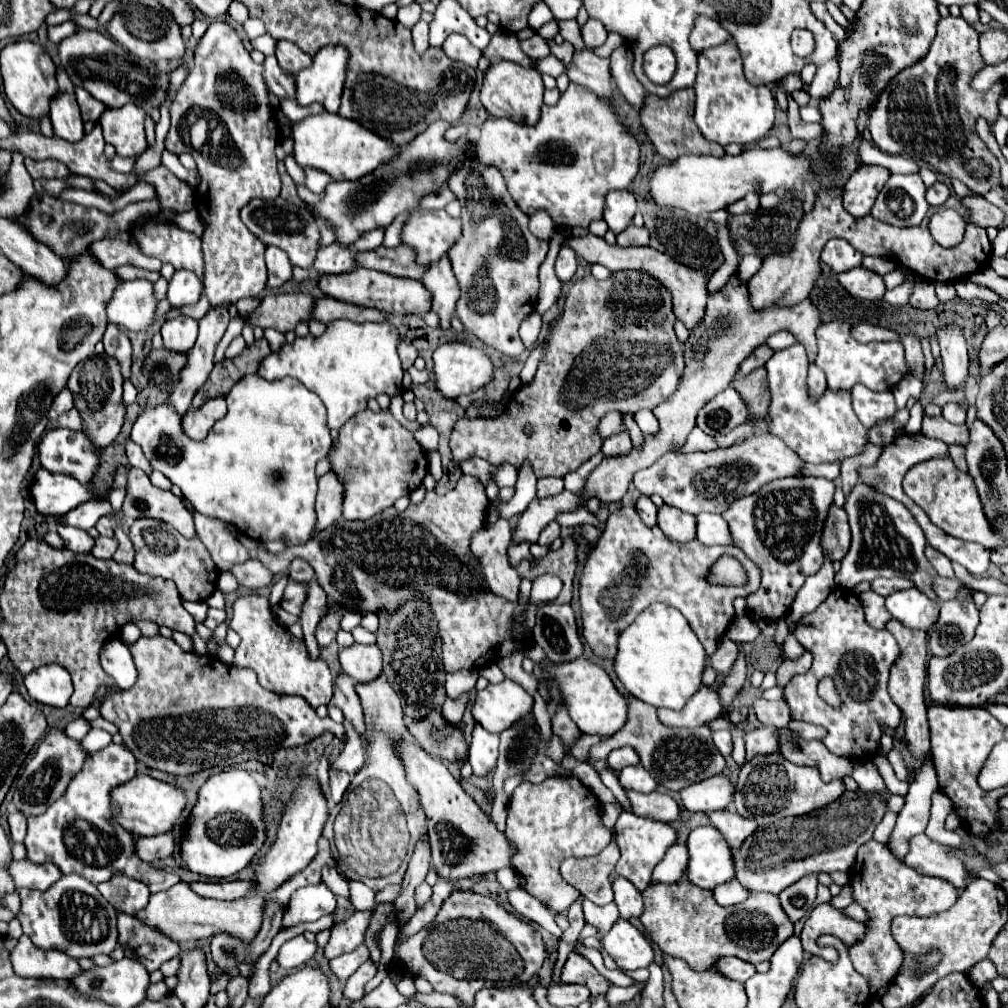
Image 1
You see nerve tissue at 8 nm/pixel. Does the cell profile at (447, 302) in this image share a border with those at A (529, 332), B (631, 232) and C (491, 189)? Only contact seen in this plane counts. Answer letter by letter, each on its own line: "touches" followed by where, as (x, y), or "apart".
A: apart
B: apart
C: touches (456, 282)

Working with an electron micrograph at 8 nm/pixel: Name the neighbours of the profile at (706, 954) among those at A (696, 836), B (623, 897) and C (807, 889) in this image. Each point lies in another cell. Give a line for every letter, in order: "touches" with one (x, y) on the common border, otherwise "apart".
A: touches (695, 883)
B: touches (643, 904)
C: touches (784, 910)

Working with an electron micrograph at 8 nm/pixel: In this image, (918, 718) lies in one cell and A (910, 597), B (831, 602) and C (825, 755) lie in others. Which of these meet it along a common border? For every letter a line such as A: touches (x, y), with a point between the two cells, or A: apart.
A: touches (909, 629)
B: touches (889, 675)
C: apart

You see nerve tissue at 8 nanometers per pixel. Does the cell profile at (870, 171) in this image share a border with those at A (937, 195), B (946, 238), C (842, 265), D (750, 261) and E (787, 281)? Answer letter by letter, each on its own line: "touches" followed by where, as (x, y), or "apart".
A: apart
B: apart
C: apart
D: apart
E: touches (848, 211)

